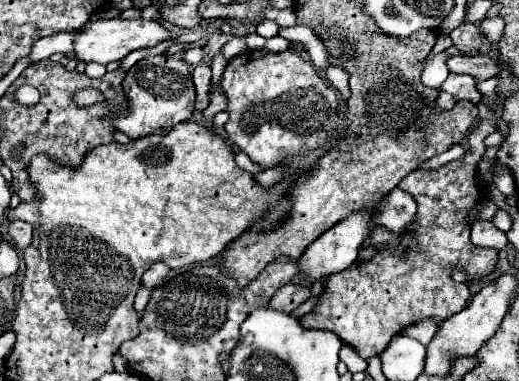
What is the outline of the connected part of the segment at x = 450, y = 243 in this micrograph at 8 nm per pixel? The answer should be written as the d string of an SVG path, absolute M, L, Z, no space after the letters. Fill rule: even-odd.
M481 120L467 136L471 144L471 150L463 156L467 164L457 164L455 160L437 168L437 172L445 172L445 168L449 168L453 176L461 176L461 168L465 168L465 192L449 188L449 184L445 184L445 176L437 180L437 176L433 176L435 170L413 170L401 180L401 190L409 192L417 202L413 224L409 224L397 238L383 226L373 228L365 246L381 246L379 254L373 260L351 264L349 274L339 274L341 280L329 280L321 294L321 302L313 312L301 318L305 328L331 330L345 344L353 346L361 358L371 358L381 354L389 340L409 324L427 316L445 320L465 308L469 298L467 284L457 284L449 276L449 268L461 266L469 278L477 278L489 274L497 262L497 250L477 248L469 242L469 222L465 220L467 212L481 200L481 184L477 182L475 168L485 152L483 140L493 132L495 126L489 120ZM425 176L433 176L433 180L425 180Z

